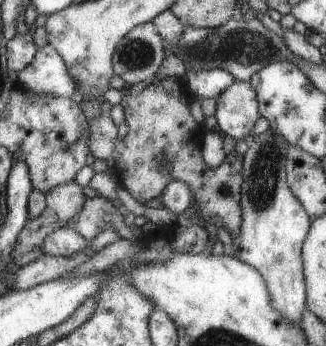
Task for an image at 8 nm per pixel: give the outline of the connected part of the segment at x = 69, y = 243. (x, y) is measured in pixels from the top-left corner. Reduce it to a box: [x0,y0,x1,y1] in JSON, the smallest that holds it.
[41,227,87,257]

